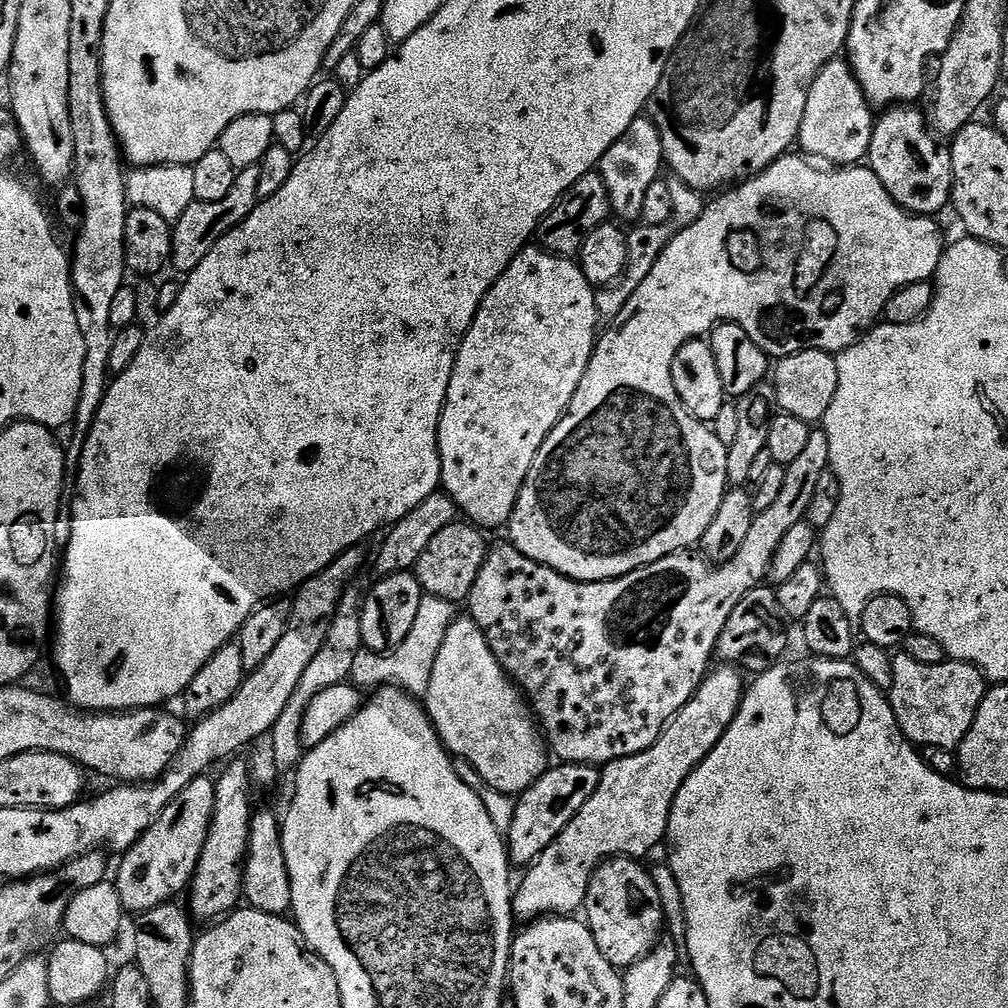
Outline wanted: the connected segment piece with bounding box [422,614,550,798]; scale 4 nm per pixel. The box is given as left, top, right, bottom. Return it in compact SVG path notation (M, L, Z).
M457 615L456 621L446 630L442 650L434 658L434 674L430 674L428 695L422 703L440 735L440 741L453 757L465 760L474 771L485 780L487 787L504 796L519 797L550 767L550 749L538 727L538 721L529 701L522 695L511 676L504 671L492 647L482 634L482 630L472 620L471 615Z

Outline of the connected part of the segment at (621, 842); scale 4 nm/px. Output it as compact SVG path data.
M724 662L719 665L721 668L713 667L704 681L698 686L698 690L682 706L682 710L673 720L668 723L667 728L650 746L650 750L642 750L642 754L630 754L626 758L618 758L614 762L603 765L598 790L590 794L586 806L574 814L570 826L542 850L542 854L527 869L528 873L524 877L519 877L512 893L512 915L521 921L531 922L540 919L541 916L566 916L576 914L583 909L584 899L590 886L590 878L596 873L596 868L603 864L605 860L613 858L644 858L648 856L656 847L665 843L668 834L668 823L670 822L670 810L674 806L674 798L678 790L682 790L682 782L696 765L700 764L718 746L722 734L730 722L738 714L740 704L744 701L746 691L746 679L739 672L737 665L732 662Z

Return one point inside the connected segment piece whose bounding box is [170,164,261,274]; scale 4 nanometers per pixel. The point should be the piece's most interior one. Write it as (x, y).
(193, 236)

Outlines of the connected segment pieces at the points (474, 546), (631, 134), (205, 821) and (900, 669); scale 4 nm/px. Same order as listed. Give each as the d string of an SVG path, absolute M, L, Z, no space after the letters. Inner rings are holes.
M457 522L446 526L422 550L422 558L418 558L414 575L421 588L429 596L446 598L453 602L467 601L470 590L478 578L478 570L488 557L489 541L484 541L485 533L468 522Z
M650 118L630 122L630 130L626 130L626 134L622 134L622 138L618 138L618 142L610 146L610 150L606 150L606 154L600 159L598 165L600 176L606 182L617 221L640 220L646 190L650 190L650 186L654 186L654 182L661 179L660 168L664 167L664 151L658 126L654 126Z
M207 775L197 776L169 802L166 810L138 838L134 847L119 857L120 869L116 872L114 883L118 890L118 898L122 902L125 913L139 914L146 910L154 910L154 906L162 906L177 899L180 891L187 889L192 882L192 875L202 854L202 846L208 837L210 822L214 818L214 802L216 801L216 780Z
M907 654L893 655L892 661L894 686L887 689L886 695L904 736L917 746L959 749L986 691L984 673L973 664L951 658L945 658L938 666L926 666L926 662L918 662Z

